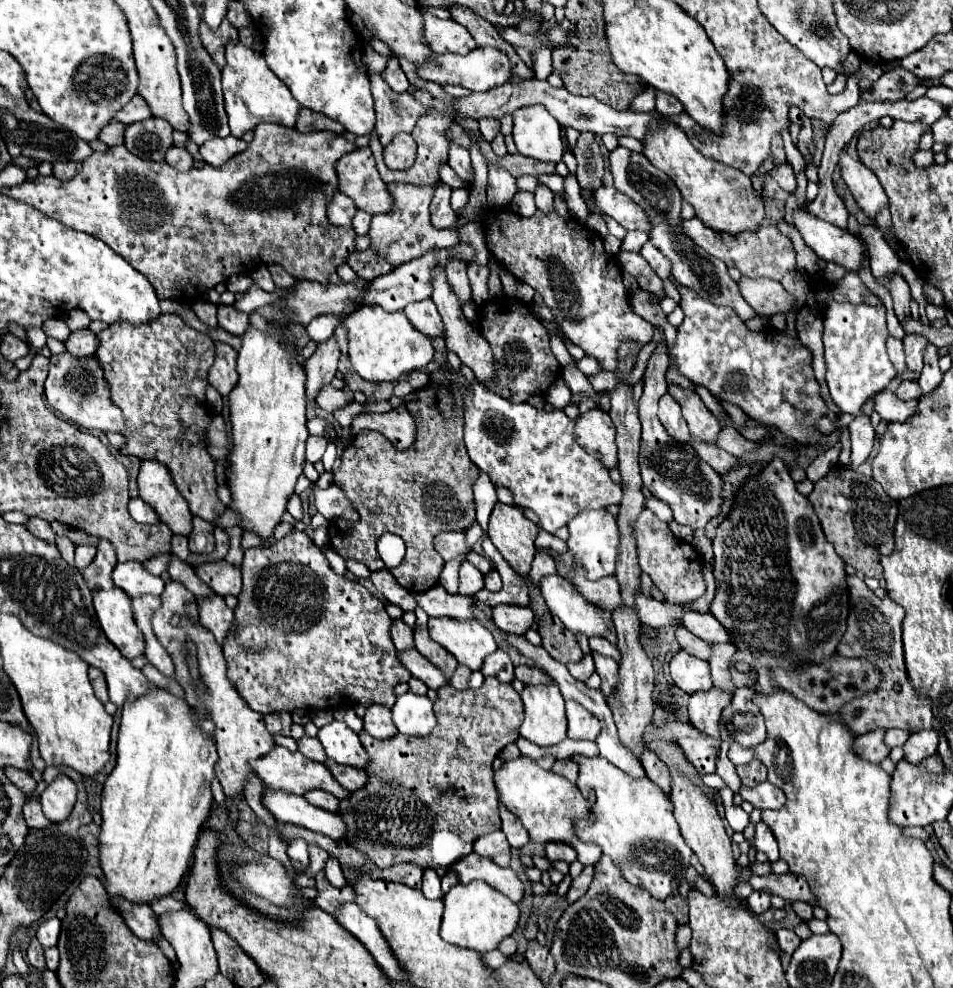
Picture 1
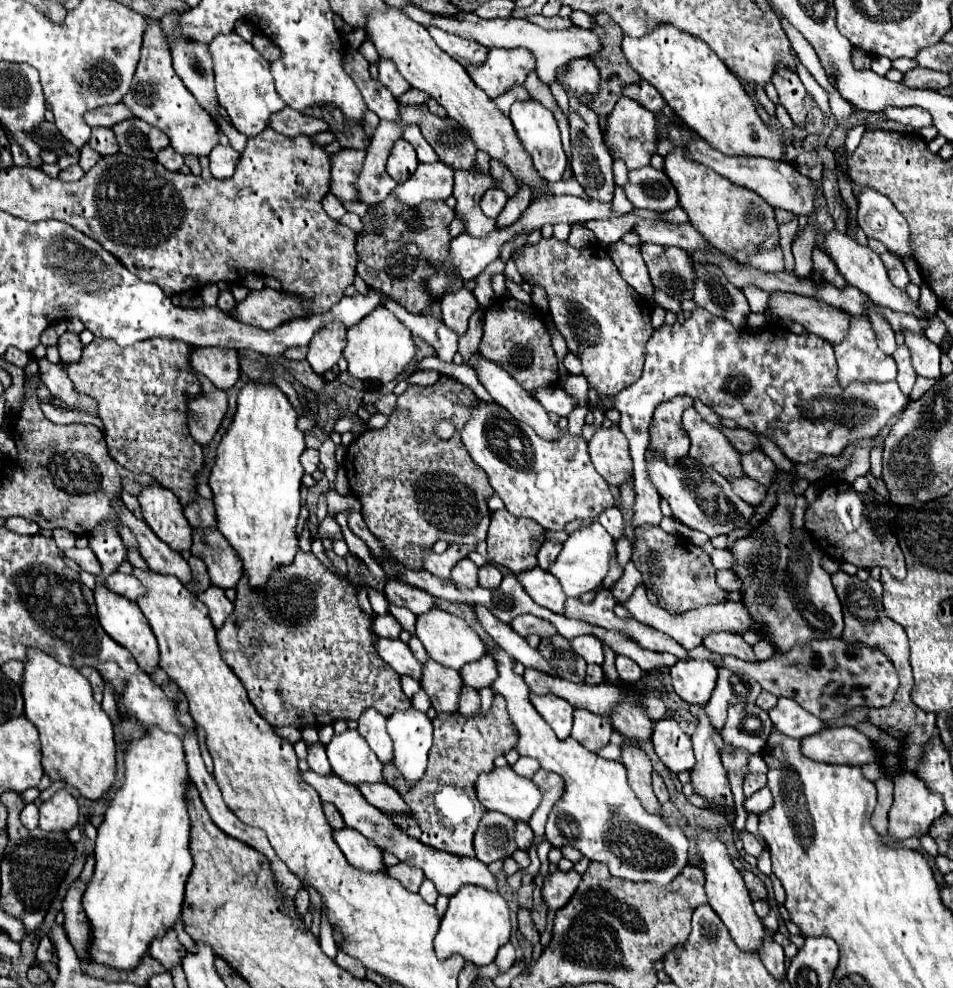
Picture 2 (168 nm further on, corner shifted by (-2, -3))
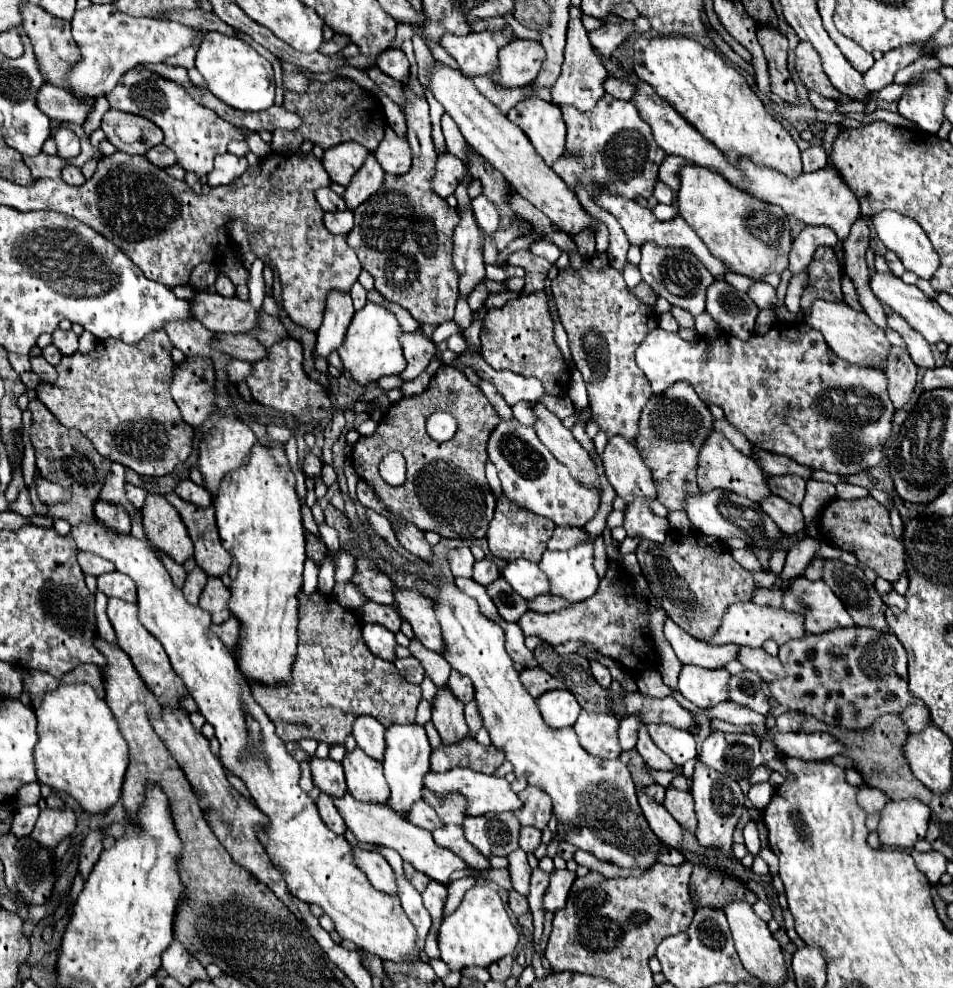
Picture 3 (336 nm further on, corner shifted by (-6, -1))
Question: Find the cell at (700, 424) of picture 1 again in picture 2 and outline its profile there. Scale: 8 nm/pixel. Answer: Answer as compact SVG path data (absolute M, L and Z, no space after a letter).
M693 407L683 413L683 427L691 439L689 455L695 461L715 469L725 479L745 475L739 451L727 441L727 437L719 429L713 429L709 423L705 423Z

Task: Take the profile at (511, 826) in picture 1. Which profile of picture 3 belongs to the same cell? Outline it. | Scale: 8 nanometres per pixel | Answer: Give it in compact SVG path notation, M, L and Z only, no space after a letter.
M521 827L521 835L519 835L519 847L525 853L533 853L541 843L541 831L535 827Z

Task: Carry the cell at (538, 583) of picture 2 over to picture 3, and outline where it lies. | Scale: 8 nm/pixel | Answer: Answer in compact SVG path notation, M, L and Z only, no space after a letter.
M527 559L507 563L505 569L501 571L501 577L507 579L511 583L511 587L527 599L547 595L551 589L547 575L539 569L539 565L527 561Z

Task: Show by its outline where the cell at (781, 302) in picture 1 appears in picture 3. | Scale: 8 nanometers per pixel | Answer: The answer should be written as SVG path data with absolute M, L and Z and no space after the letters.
M817 299L811 305L811 311L805 315L805 323L809 327L821 331L827 345L831 347L831 351L837 357L841 357L853 365L863 363L863 359L873 359L875 355L879 355L883 359L889 355L891 345L889 345L885 333L879 327L875 327L875 323L871 323L871 319L867 315L863 315L863 311L855 311L847 303L829 303L829 301Z

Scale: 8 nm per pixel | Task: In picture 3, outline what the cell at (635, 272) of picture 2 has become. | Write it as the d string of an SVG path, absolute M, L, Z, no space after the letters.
M625 263L623 277L625 277L625 283L627 283L629 287L635 287L635 285L639 285L639 283L643 281L639 267L637 267L637 265L633 265L633 263Z

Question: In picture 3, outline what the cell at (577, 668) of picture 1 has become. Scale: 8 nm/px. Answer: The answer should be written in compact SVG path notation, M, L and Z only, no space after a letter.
M593 661L591 663L591 671L593 671L593 677L595 681L603 687L603 689L609 689L609 683L611 683L611 673L605 665L601 665L599 661Z

